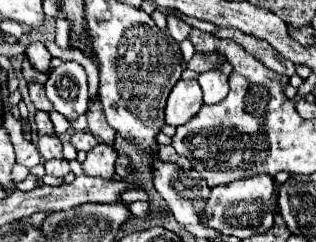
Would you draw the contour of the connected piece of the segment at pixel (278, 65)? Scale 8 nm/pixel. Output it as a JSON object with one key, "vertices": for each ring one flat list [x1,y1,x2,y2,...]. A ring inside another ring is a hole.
{"vertices":[[220,28,214,32,214,36,218,38,230,38,234,42,238,42,240,46,244,46,248,52,256,52,260,62,264,62,270,70,276,70,278,74,284,74,284,76,294,76,296,74,296,66,292,62,288,62,284,56,280,56,276,50,272,50,272,46,268,46,268,42,264,40,258,40,250,34,244,34,240,30,232,30,232,28]]}

